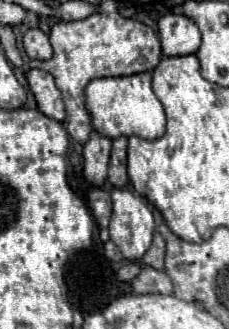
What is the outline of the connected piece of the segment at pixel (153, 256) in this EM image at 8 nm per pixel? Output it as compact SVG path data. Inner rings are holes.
M156 231L156 233L154 233L154 241L152 241L152 247L144 253L142 263L144 263L144 265L150 265L150 267L154 267L154 269L164 269L164 253L166 253L164 239L162 239L162 235Z

